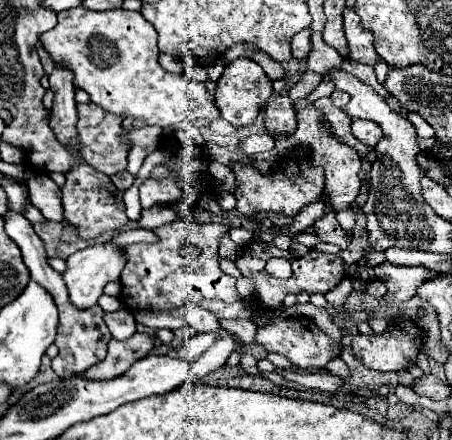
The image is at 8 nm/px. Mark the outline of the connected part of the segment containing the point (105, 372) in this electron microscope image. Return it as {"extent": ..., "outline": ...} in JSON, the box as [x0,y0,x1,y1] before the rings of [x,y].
{"extent":[77,333,153,381],"outline":[[[135,333],[131,339],[127,341],[117,341],[117,339],[111,339],[109,341],[109,351],[107,351],[107,357],[89,367],[87,371],[79,373],[77,377],[81,379],[89,379],[89,381],[109,381],[109,379],[117,379],[121,377],[123,373],[127,373],[127,369],[147,357],[153,349],[153,337],[151,335],[145,335],[145,333]]]}

